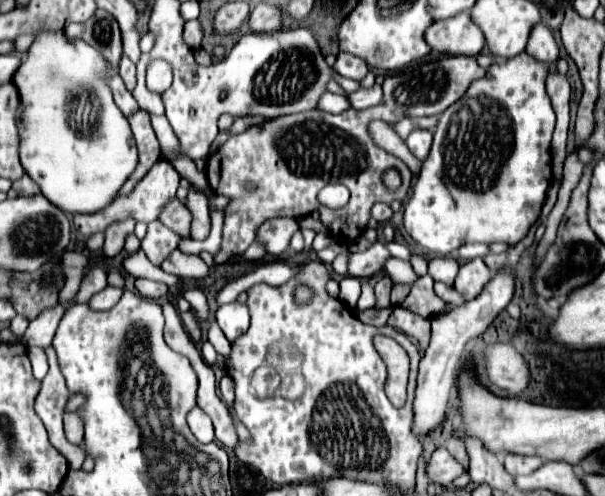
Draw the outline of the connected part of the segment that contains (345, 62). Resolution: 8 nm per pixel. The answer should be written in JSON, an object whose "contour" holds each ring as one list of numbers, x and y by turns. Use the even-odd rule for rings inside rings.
{"contour":[[339,53,337,61,333,65,333,71,337,71,339,75,343,75,347,79,361,81,361,79,365,79,369,67,367,67,367,63,363,59,357,59,357,57,349,55,349,53]]}

